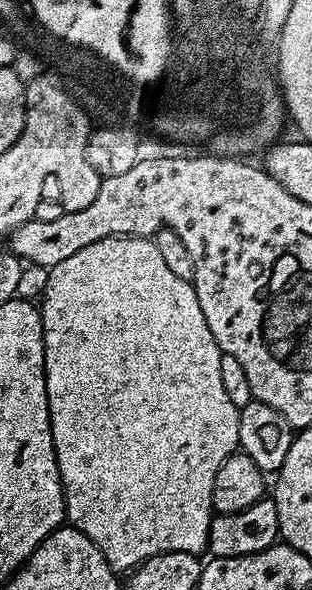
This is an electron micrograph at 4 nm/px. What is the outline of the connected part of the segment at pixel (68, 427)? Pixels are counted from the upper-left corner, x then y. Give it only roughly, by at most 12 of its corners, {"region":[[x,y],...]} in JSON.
{"region":[[153,240],[49,269],[66,521],[201,554],[240,406]]}

